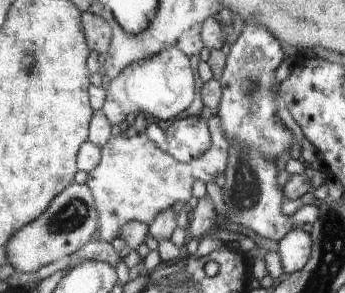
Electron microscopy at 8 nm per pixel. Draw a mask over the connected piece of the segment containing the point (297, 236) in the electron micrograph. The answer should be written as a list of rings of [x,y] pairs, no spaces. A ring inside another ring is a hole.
[[[295,227],[293,232],[277,243],[277,253],[280,256],[284,274],[293,274],[304,269],[312,253],[311,235],[301,227]]]

